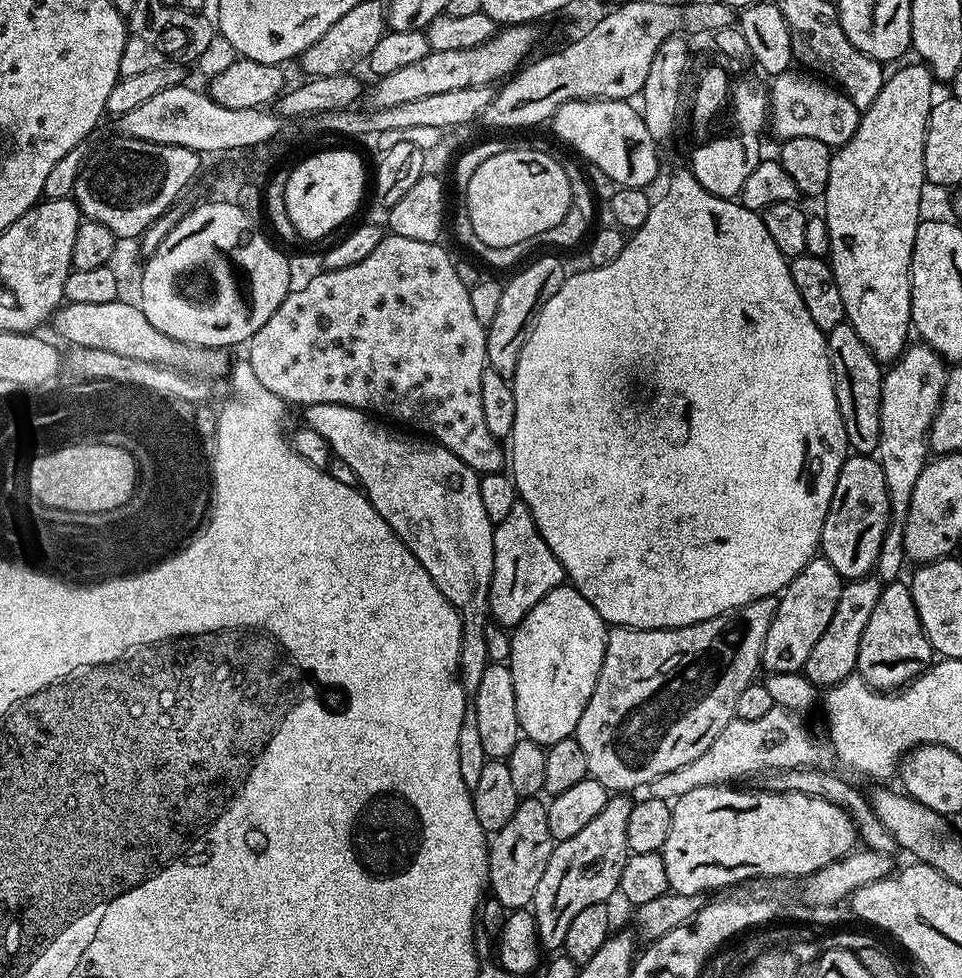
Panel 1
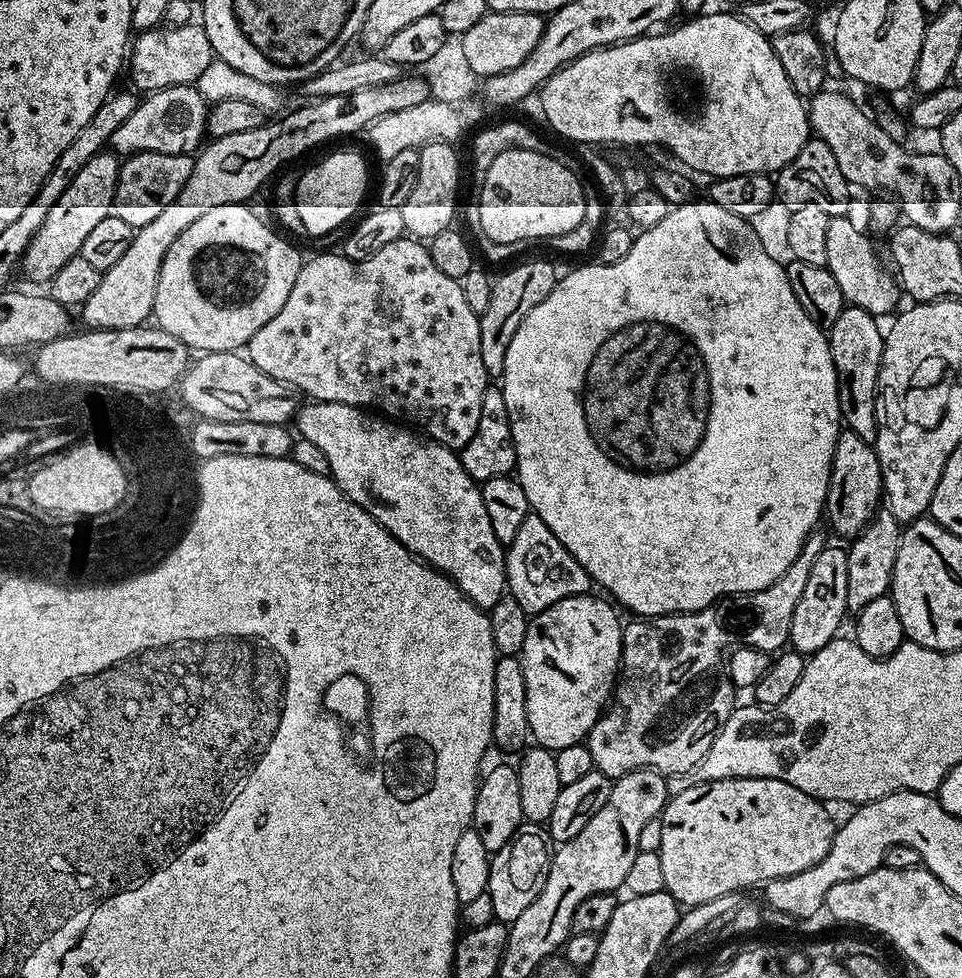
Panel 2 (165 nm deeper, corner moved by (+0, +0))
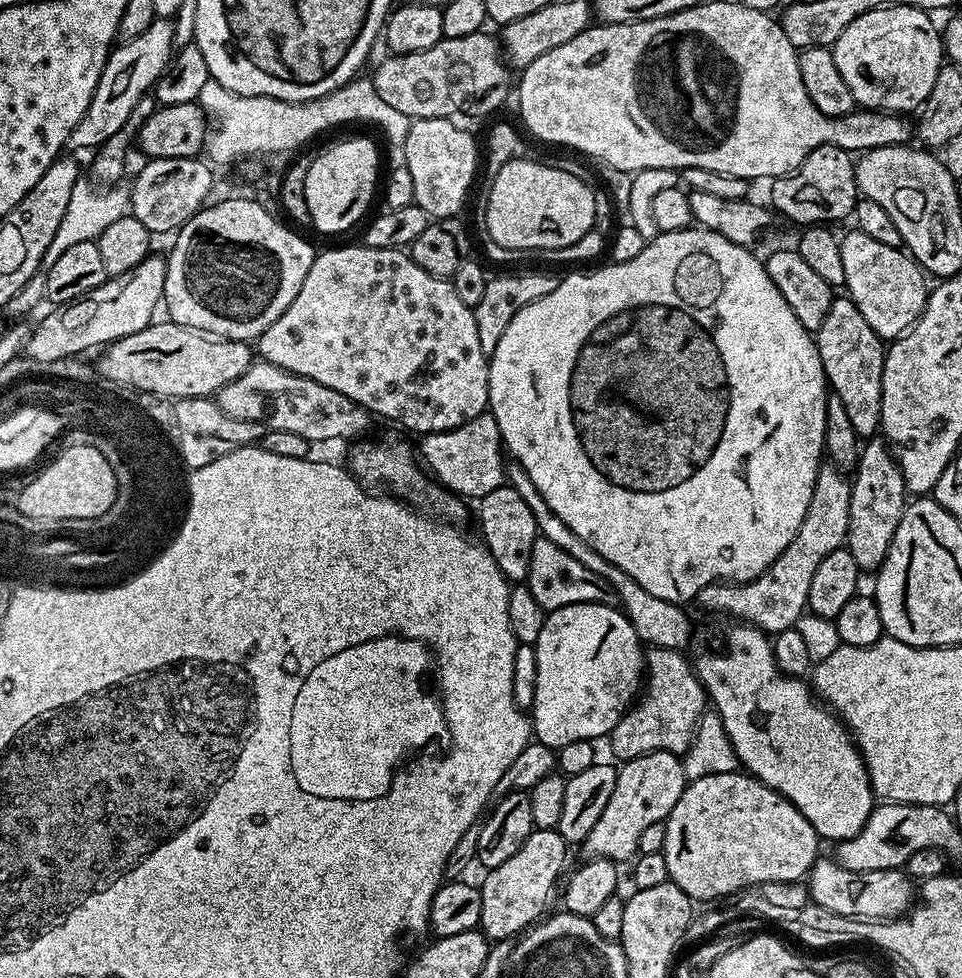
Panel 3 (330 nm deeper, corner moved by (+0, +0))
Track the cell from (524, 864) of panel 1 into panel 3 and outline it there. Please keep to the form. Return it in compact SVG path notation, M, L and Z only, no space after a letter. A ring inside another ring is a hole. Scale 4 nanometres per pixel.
M556 828L535 829L530 838L522 842L522 850L518 850L518 854L506 858L502 866L487 869L483 873L484 884L479 885L482 894L479 931L483 932L489 941L512 940L519 937L545 915L544 907L547 906L552 891L555 888L557 891L558 881L565 871L564 859L567 858L568 851L568 841L562 838L562 834Z

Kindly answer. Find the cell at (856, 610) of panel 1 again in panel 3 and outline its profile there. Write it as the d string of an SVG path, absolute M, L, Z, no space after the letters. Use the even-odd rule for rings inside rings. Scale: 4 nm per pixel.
M880 438L863 441L854 475L850 480L850 526L846 547L850 554L854 554L854 562L859 568L872 574L879 569L880 563L890 550L894 530L898 530L898 522L902 522L902 514L910 493L891 448Z

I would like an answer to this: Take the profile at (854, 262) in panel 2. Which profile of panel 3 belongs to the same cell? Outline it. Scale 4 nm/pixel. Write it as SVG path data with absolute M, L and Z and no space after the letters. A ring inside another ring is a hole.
M851 231L840 236L847 299L852 300L858 310L862 310L862 318L870 322L881 340L891 342L908 331L922 314L930 291L929 277L907 251L886 242L878 242L878 238L870 238L870 234L865 232Z

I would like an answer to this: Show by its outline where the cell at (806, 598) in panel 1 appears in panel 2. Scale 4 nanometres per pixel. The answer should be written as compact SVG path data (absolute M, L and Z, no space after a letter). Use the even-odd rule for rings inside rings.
M826 546L818 558L810 566L810 578L802 593L802 598L798 598L798 606L794 606L794 618L790 618L790 634L788 635L788 644L795 651L801 654L811 654L822 650L822 646L829 644L831 640L837 639L840 623L843 622L844 616L848 612L846 606L846 558L847 551L843 547L832 548Z

